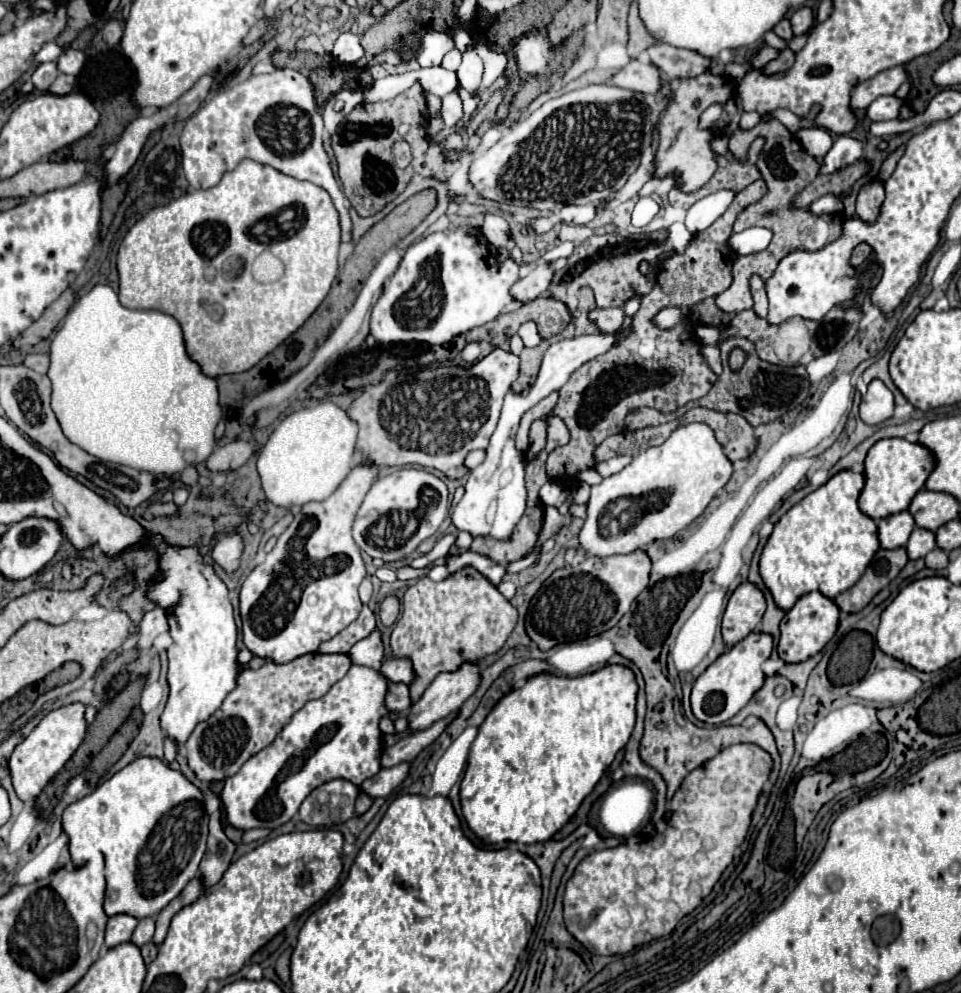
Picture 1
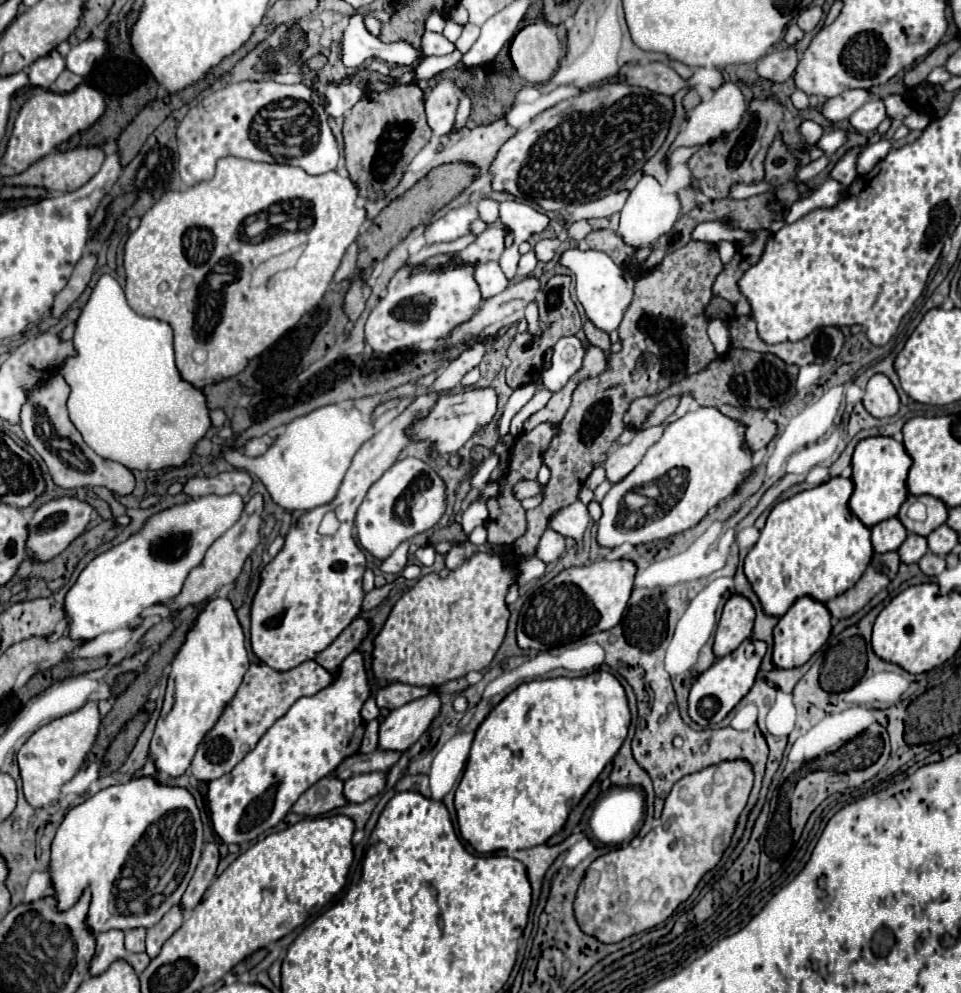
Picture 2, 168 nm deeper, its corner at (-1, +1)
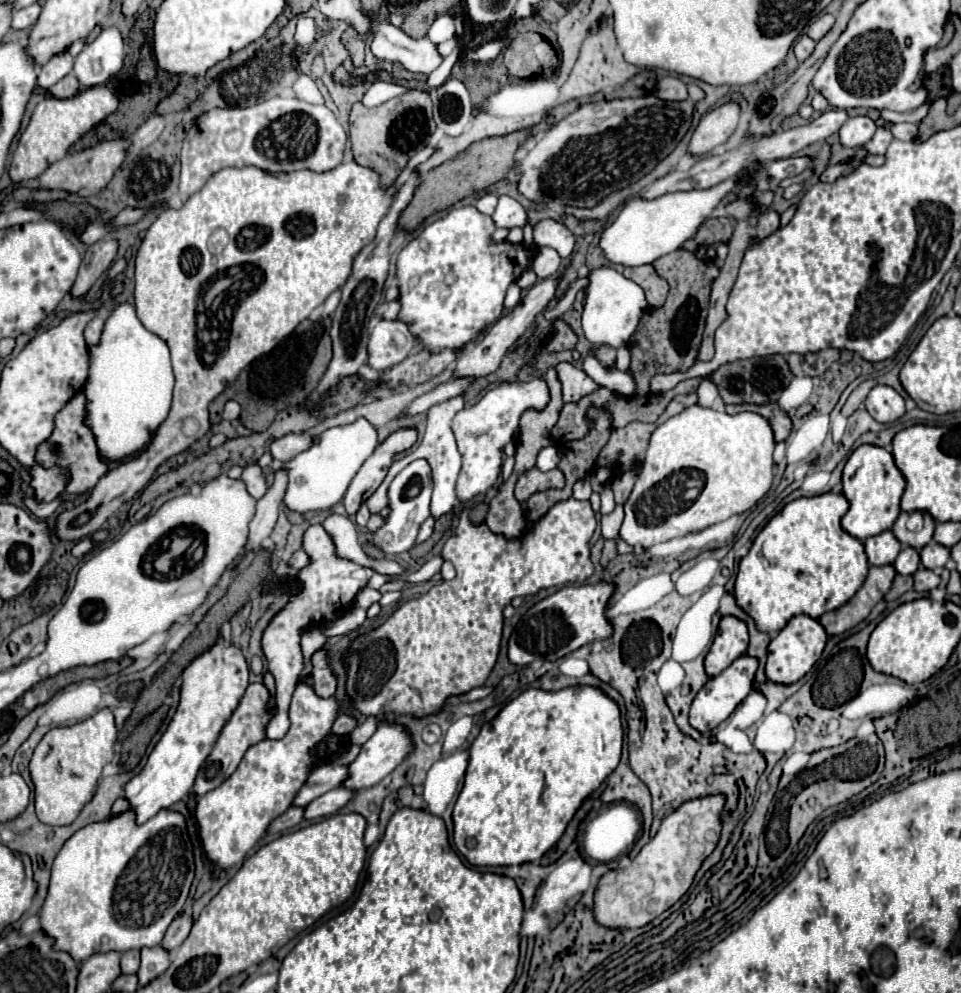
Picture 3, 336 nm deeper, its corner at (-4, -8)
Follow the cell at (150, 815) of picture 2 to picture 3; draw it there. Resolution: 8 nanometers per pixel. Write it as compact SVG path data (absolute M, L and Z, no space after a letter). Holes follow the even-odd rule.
M164 809L144 825L138 825L134 813L126 811L120 817L86 825L64 843L52 865L48 897L40 911L40 929L54 939L54 949L66 951L76 963L86 961L92 953L124 953L130 949L156 947L162 943L172 919L184 907L192 879L194 857L184 817Z

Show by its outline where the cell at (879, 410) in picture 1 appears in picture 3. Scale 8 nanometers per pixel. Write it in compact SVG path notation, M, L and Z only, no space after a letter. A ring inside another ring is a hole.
M876 385L868 393L864 405L866 405L868 413L880 423L892 423L906 413L904 399L888 385Z

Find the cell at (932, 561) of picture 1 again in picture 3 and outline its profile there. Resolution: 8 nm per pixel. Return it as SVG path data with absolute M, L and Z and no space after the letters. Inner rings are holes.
M920 567L920 569L914 573L914 589L916 589L918 593L926 593L926 591L938 587L938 583L940 583L940 577L938 577L934 571L930 571L930 569Z

